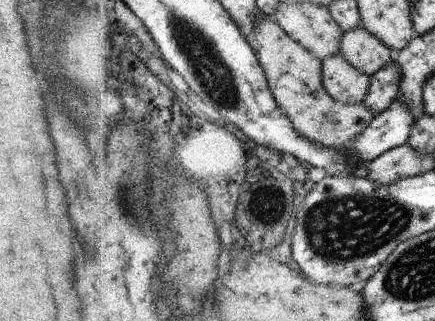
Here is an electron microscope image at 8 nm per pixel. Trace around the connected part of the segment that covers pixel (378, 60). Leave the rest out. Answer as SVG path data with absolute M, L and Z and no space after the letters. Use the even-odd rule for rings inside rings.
M363 26L348 32L344 31L344 40L342 40L344 60L355 69L360 69L360 72L364 72L366 76L374 76L386 64L390 64L393 61L392 51Z

